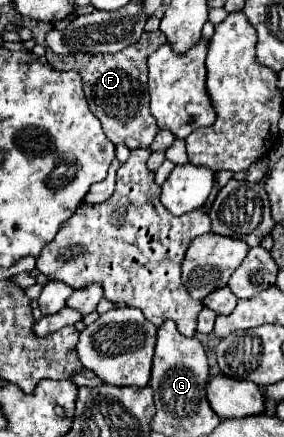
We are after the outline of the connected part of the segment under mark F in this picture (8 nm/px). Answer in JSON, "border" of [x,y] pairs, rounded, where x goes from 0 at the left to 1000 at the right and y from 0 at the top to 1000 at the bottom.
{"border":[[[504,73],[489,96],[412,119],[412,124],[243,124],[208,128],[187,114],[158,114],[173,151],[194,160],[264,160],[292,178],[292,206],[327,261],[356,275],[370,311],[405,330],[468,339],[525,339],[560,288],[525,261],[525,211],[518,211],[518,128],[539,124],[581,96],[581,78]]]}

